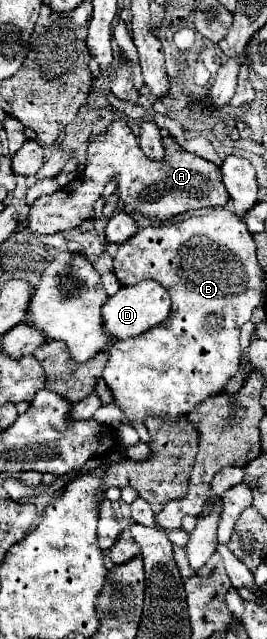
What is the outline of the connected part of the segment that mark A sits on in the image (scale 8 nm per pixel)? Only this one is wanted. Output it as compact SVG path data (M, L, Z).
M114 120L106 128L106 134L98 138L90 142L84 172L56 194L42 196L30 206L30 230L38 234L56 234L78 228L84 220L92 220L96 200L102 196L103 189L114 177L117 180L116 192L126 212L138 212L150 220L168 220L188 210L226 206L228 192L222 184L220 168L204 158L198 158L192 152L186 152L173 137L163 138L166 156L162 160L150 160L140 150L136 136L128 128L128 124L122 120Z

